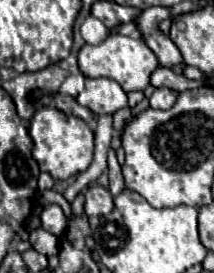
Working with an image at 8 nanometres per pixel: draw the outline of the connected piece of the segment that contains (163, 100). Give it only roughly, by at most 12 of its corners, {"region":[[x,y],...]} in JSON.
{"region":[[156,89],[152,109],[170,109],[178,99],[174,89]]}

